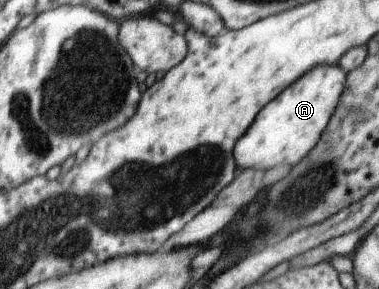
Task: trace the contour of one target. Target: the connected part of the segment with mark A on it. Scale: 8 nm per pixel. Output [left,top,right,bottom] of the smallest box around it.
[236,65,347,172]

